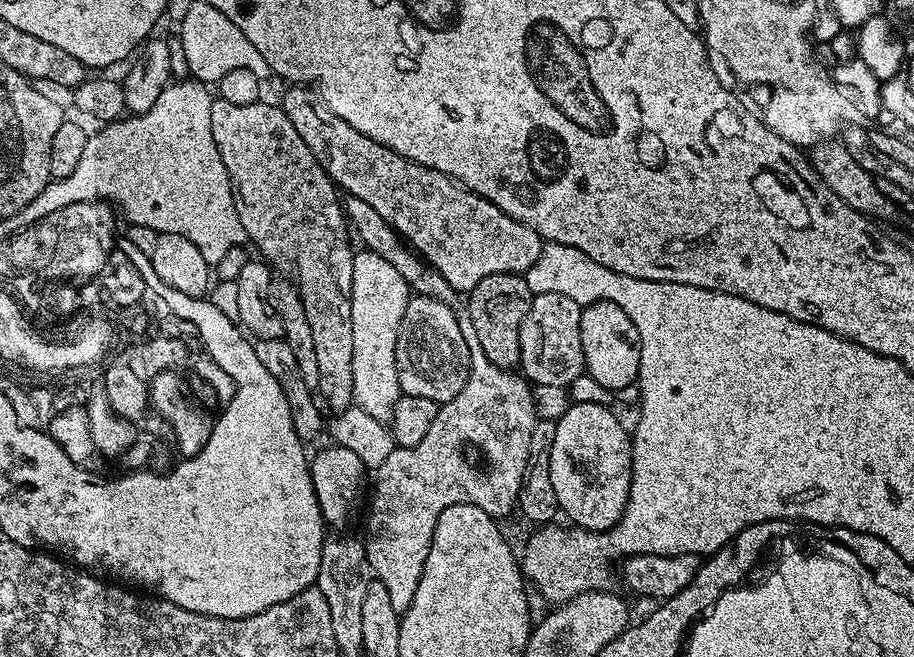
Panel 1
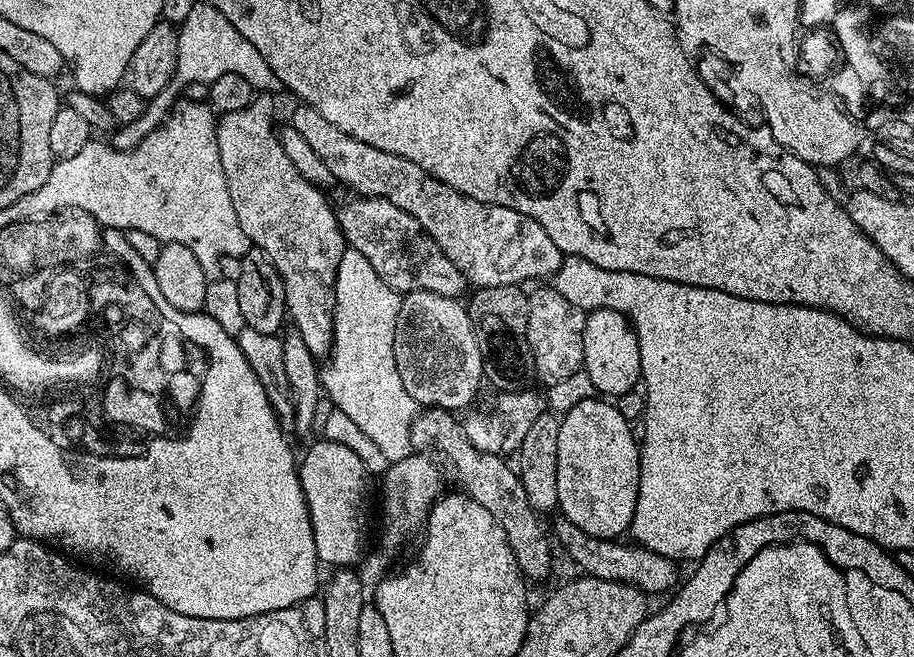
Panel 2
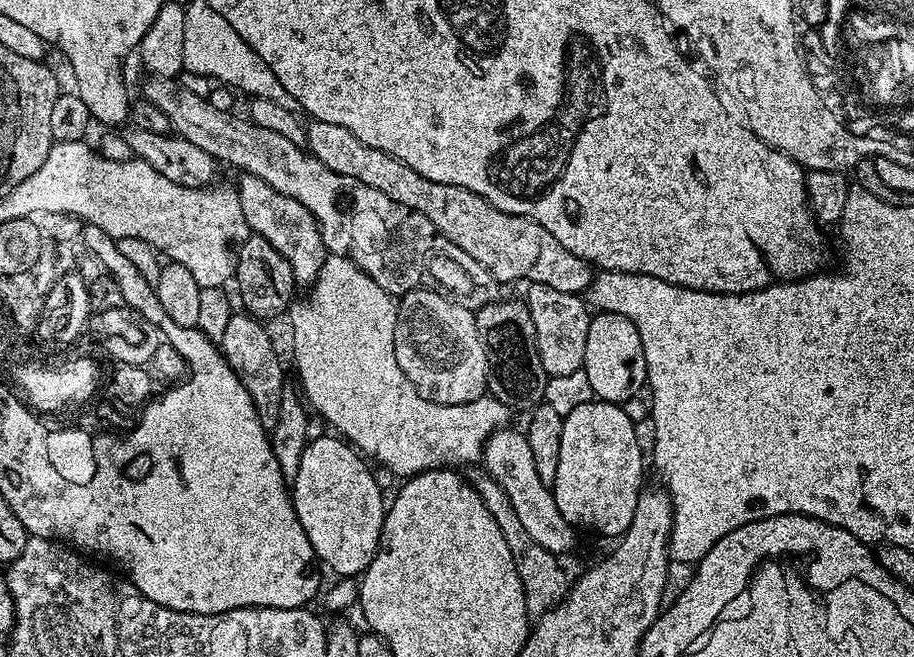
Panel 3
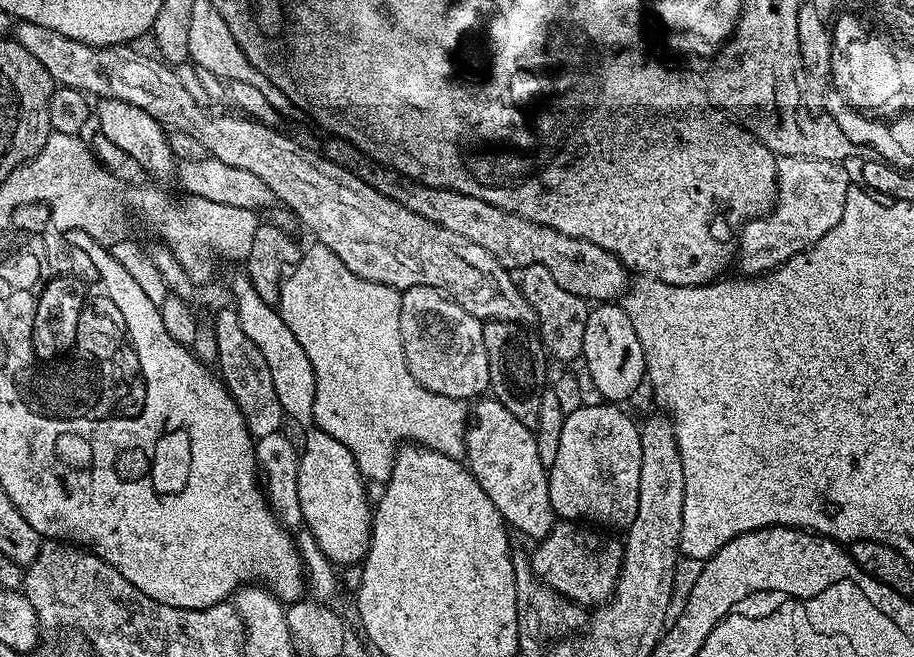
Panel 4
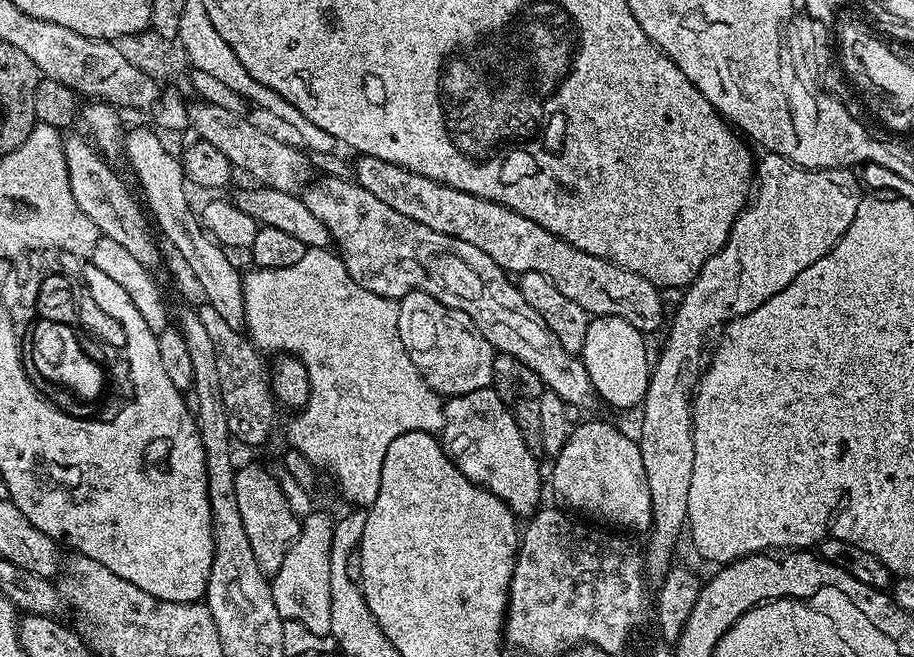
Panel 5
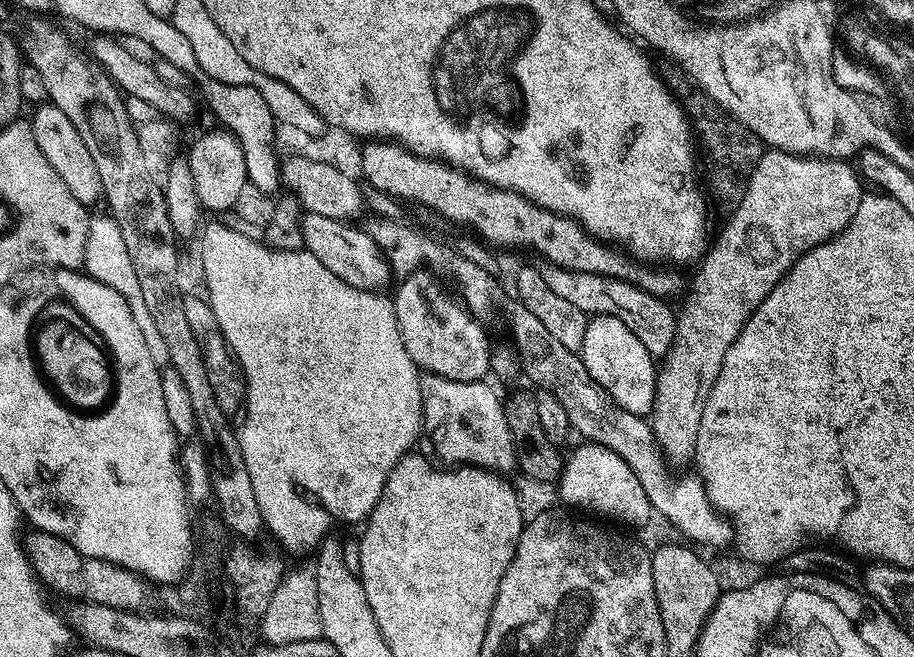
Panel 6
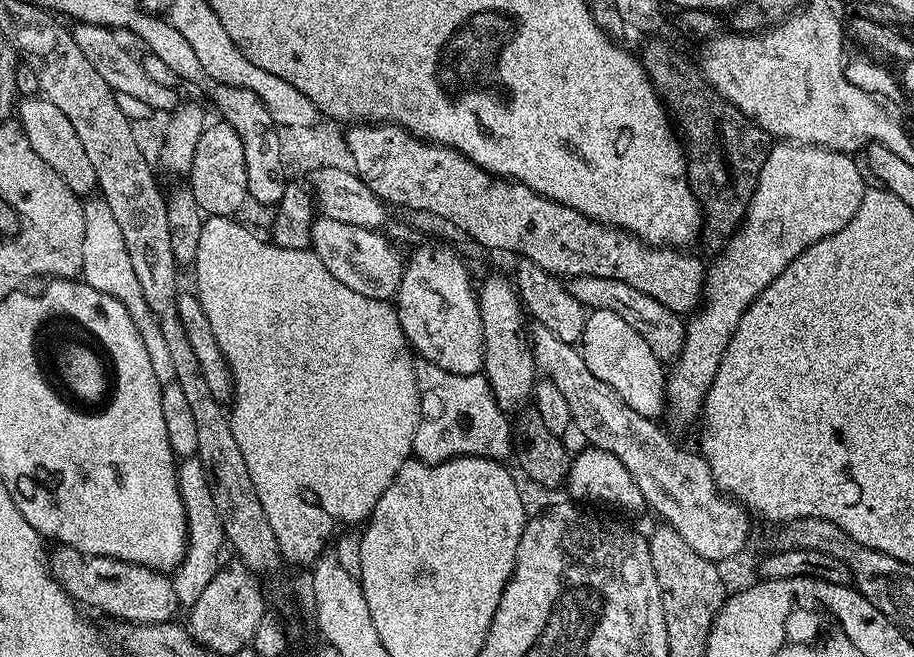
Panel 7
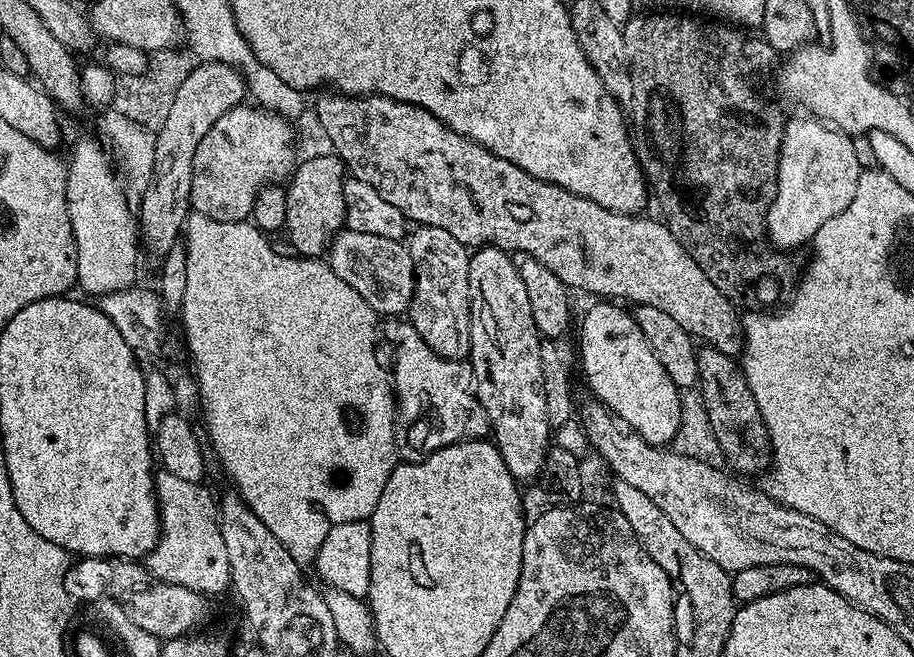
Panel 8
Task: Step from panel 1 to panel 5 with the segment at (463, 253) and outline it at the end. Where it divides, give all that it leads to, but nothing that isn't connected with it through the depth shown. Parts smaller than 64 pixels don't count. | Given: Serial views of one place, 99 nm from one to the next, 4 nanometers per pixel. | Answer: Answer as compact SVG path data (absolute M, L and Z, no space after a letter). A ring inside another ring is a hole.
M360 156L357 161L356 183L370 190L374 198L386 202L386 206L398 210L398 214L406 214L406 218L414 218L414 222L422 222L422 226L438 230L438 234L462 238L462 242L478 246L482 254L490 254L490 258L494 258L494 262L498 262L498 266L509 274L546 274L546 278L550 278L550 282L554 282L566 298L578 302L589 317L617 316L645 334L651 334L659 326L664 316L664 304L660 301L662 292L646 278L570 246L562 238L538 226L538 222L530 222L530 218L493 200L454 190L422 174L382 162L382 158Z

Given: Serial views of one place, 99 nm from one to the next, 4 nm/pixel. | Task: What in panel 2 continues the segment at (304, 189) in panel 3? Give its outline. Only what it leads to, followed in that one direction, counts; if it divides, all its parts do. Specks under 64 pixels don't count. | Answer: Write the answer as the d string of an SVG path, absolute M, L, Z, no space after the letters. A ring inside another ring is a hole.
M348 194L341 204L335 205L335 210L345 245L363 254L366 262L378 270L378 278L395 292L433 292L457 298L465 295L466 281L462 270L442 254L438 242L426 234L423 226L406 214L406 210L398 210L394 202L386 202L377 196Z

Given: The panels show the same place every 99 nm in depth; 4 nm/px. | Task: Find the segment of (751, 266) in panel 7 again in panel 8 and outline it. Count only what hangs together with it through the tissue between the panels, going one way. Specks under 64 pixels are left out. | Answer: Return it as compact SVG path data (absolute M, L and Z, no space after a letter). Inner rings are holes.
M799 114L787 121L784 125L784 137L780 147L780 161L778 162L778 178L776 179L776 197L768 211L767 239L775 247L781 250L793 250L807 245L854 198L854 192L858 190L858 178L862 171L860 156L856 153L857 141L847 132L841 132L839 128L833 128L825 124L823 120L817 120L811 114Z

